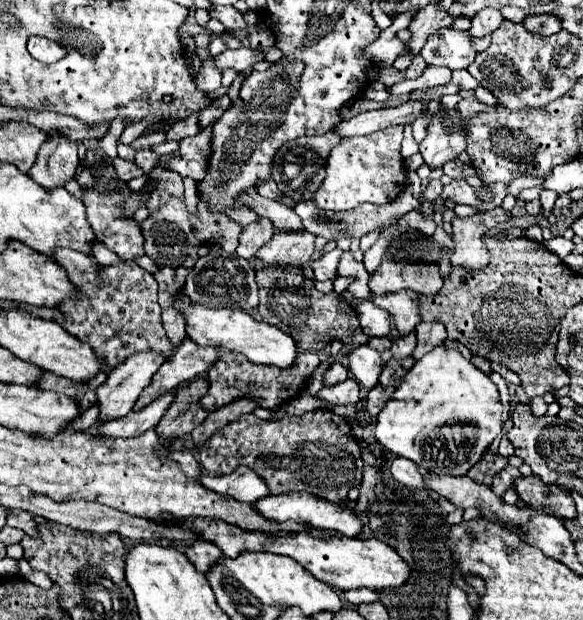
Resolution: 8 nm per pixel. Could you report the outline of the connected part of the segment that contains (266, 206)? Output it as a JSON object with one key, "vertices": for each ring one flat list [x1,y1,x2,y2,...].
{"vertices":[[247,189,247,193,243,193,243,197,239,197,239,201,243,201,257,215,269,217,277,229,303,229,297,213,291,207,287,207,279,201,261,197,255,189]]}

